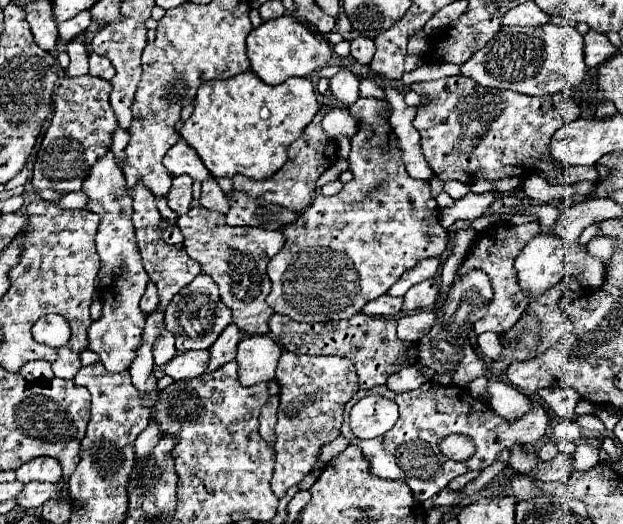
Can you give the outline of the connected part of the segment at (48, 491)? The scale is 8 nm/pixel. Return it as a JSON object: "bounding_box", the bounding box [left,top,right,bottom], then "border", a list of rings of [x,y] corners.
{"bounding_box":[17,482,63,508],"border":[[[29,482],[25,484],[25,490],[17,496],[17,504],[23,508],[39,508],[49,500],[63,498],[63,492],[59,484],[47,484],[47,482]]]}

